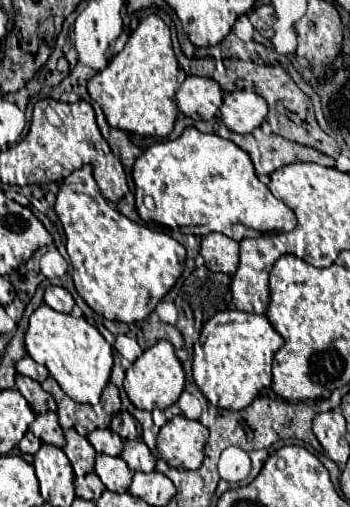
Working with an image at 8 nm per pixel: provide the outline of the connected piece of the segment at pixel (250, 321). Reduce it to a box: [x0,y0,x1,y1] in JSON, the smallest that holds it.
[192,310,284,410]

